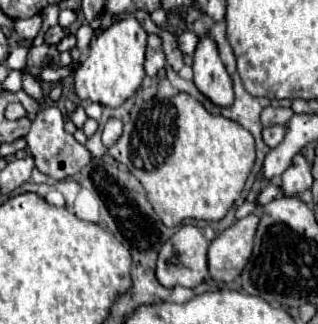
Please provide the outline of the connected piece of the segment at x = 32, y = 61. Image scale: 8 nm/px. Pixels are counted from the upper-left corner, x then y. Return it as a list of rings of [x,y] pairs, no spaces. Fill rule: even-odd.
[[[41,44],[41,46],[29,46],[29,54],[27,54],[27,68],[29,72],[39,80],[39,72],[41,72],[41,62],[43,58],[47,56],[47,46]]]

